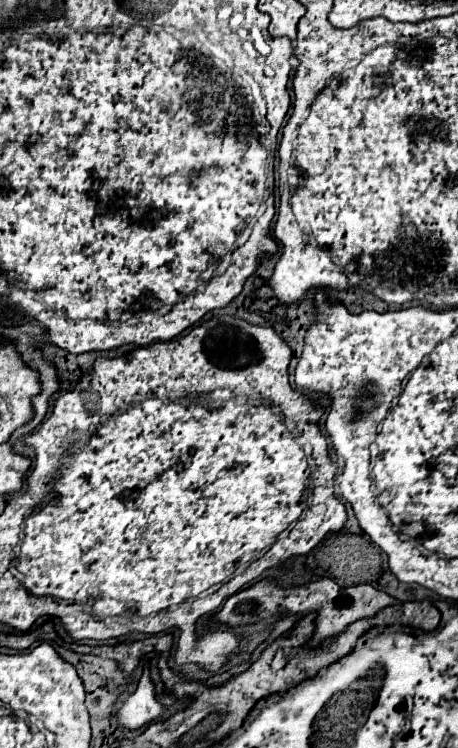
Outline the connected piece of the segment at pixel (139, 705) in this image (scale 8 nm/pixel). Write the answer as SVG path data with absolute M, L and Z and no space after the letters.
M144 670L138 688L130 694L120 710L120 726L122 730L138 730L140 726L162 716L166 708L154 698L154 684L150 682L150 672Z

